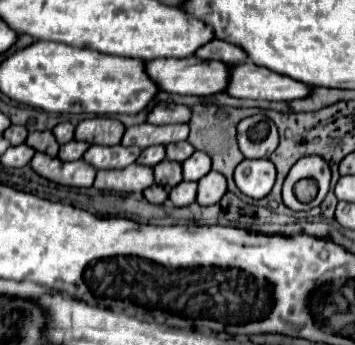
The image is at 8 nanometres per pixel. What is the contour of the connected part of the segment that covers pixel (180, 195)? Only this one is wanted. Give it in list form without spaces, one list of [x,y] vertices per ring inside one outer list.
[[[180,182],[170,190],[170,202],[174,206],[188,206],[196,200],[196,182]]]

